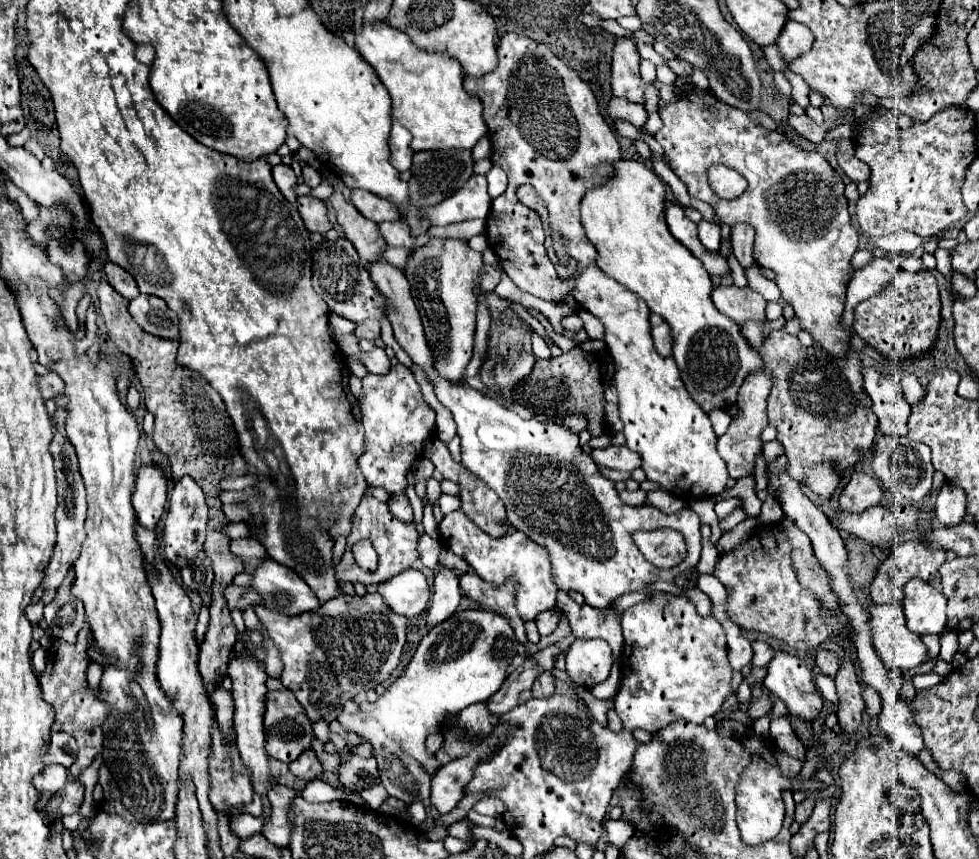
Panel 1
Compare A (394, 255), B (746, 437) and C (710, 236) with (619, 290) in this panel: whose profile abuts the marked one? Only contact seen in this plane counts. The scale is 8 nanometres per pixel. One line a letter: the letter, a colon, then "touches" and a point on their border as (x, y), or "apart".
A: apart
B: touches (722, 458)
C: apart

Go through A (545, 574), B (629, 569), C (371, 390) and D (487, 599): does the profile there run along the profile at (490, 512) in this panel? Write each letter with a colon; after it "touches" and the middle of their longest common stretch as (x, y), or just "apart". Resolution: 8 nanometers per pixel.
A: touches (482, 528)
B: touches (492, 489)
C: touches (426, 445)
D: apart

